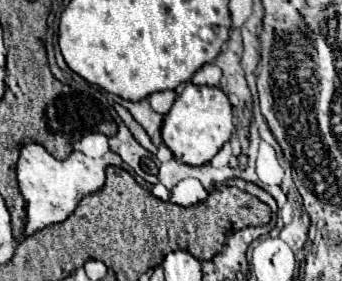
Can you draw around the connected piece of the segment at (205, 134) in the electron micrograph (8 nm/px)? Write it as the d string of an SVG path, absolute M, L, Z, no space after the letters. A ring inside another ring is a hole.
M185 84L183 92L175 98L169 114L165 114L163 126L163 144L173 152L175 160L189 166L203 166L221 150L221 146L233 134L233 108L227 96L219 88Z

